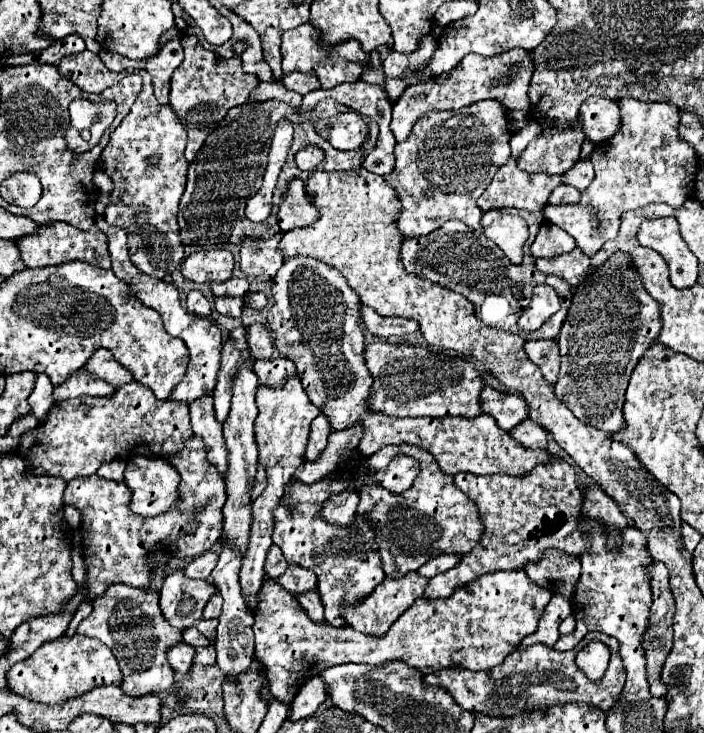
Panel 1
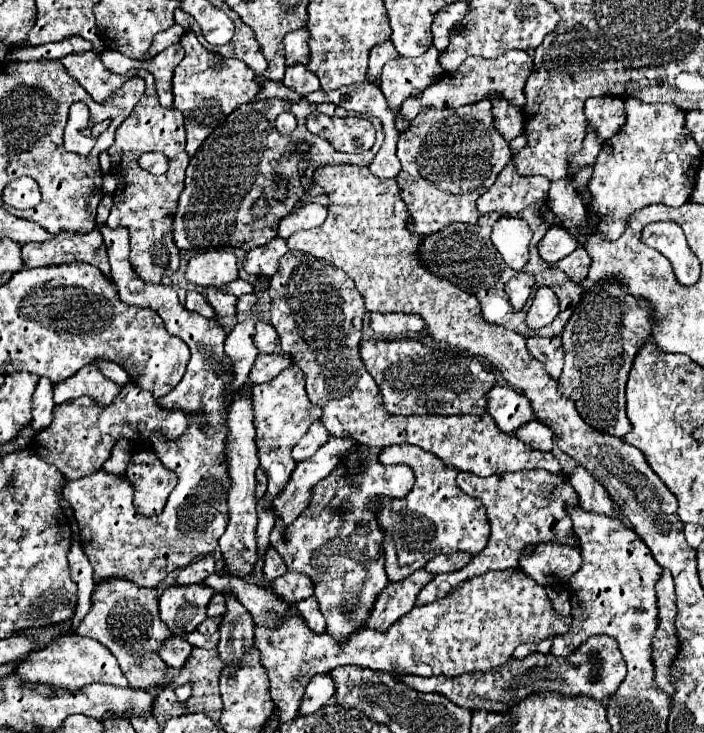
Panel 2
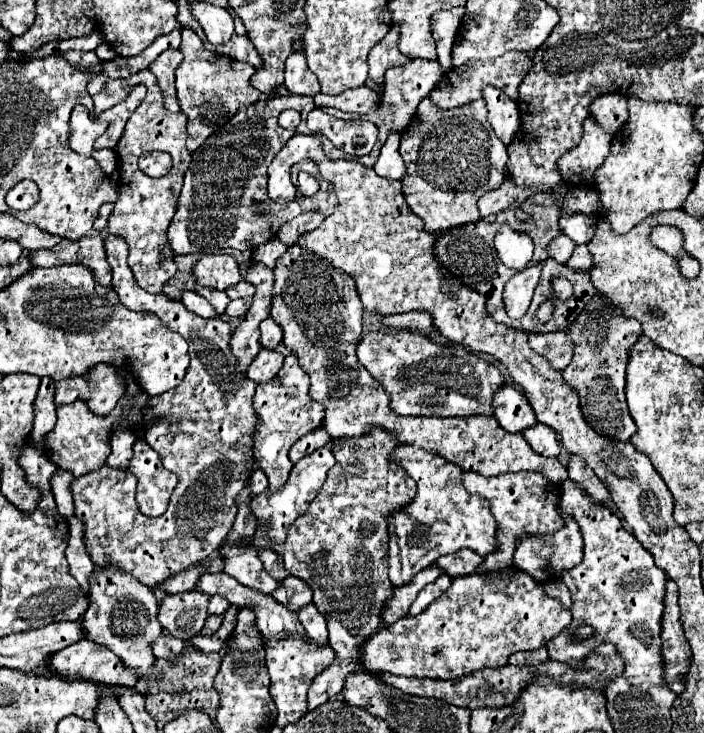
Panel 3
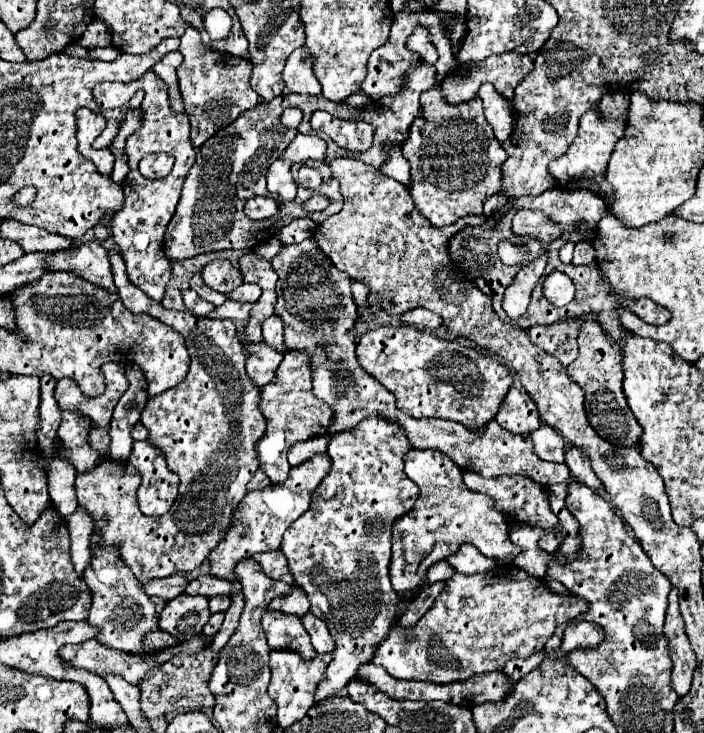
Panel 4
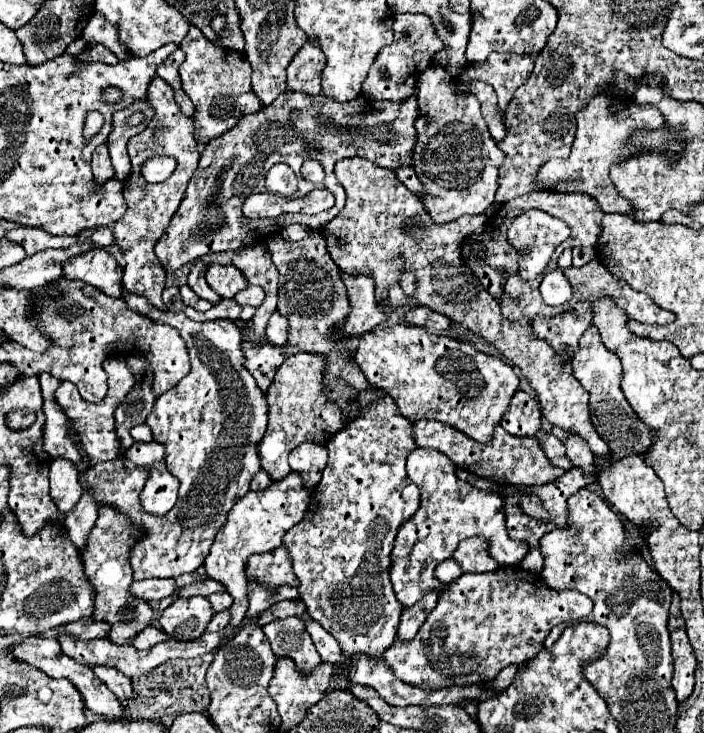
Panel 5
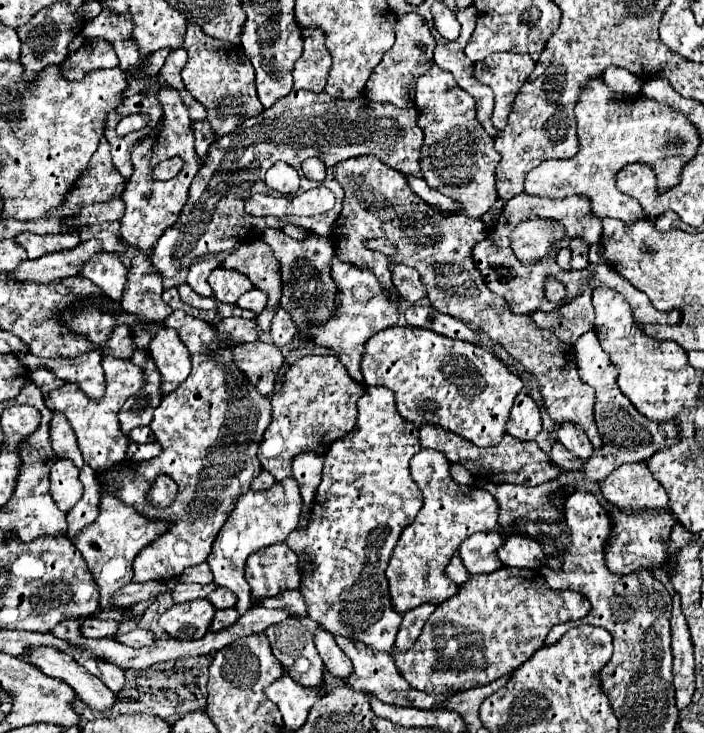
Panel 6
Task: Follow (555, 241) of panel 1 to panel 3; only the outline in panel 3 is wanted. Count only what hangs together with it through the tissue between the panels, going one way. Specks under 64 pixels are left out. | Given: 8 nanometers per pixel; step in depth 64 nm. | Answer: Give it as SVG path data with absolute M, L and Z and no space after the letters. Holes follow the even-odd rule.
M558 234L552 238L552 242L548 244L548 256L552 256L556 262L562 262L570 258L572 250L574 250L574 242L566 236L566 234Z

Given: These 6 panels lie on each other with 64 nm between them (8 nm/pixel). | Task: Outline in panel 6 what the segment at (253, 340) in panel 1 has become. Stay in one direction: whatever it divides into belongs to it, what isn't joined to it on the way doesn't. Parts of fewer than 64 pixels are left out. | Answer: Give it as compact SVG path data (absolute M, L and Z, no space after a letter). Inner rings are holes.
M280 308L276 312L276 316L272 318L270 336L272 336L272 340L274 340L274 344L278 348L284 348L284 346L288 346L294 340L294 336L296 336L296 324L292 322L292 318L290 318L290 314L286 310Z

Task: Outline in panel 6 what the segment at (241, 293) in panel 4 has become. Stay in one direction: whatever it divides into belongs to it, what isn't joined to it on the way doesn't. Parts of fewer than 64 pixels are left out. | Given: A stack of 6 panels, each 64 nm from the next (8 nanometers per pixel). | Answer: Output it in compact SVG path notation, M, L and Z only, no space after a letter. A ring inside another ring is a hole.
M252 288L252 290L244 292L244 296L240 296L238 306L240 308L248 308L248 310L252 310L252 312L258 314L266 306L266 294L260 292L258 288Z

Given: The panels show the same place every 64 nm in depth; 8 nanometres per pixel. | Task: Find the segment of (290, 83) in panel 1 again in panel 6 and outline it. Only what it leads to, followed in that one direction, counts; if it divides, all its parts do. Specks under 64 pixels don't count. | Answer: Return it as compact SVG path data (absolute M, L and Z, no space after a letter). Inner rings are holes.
M316 28L302 30L302 34L304 34L304 52L292 68L294 90L322 92L332 64L330 54L324 46L324 34Z

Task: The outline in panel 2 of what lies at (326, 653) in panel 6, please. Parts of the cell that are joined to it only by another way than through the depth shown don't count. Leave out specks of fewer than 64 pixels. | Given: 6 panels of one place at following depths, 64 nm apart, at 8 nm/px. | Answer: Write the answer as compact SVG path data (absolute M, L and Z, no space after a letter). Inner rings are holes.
M308 596L308 600L300 600L300 604L296 604L302 618L306 620L306 624L314 630L314 632L324 632L326 630L326 622L324 622L324 616L316 604L316 598L314 596Z

